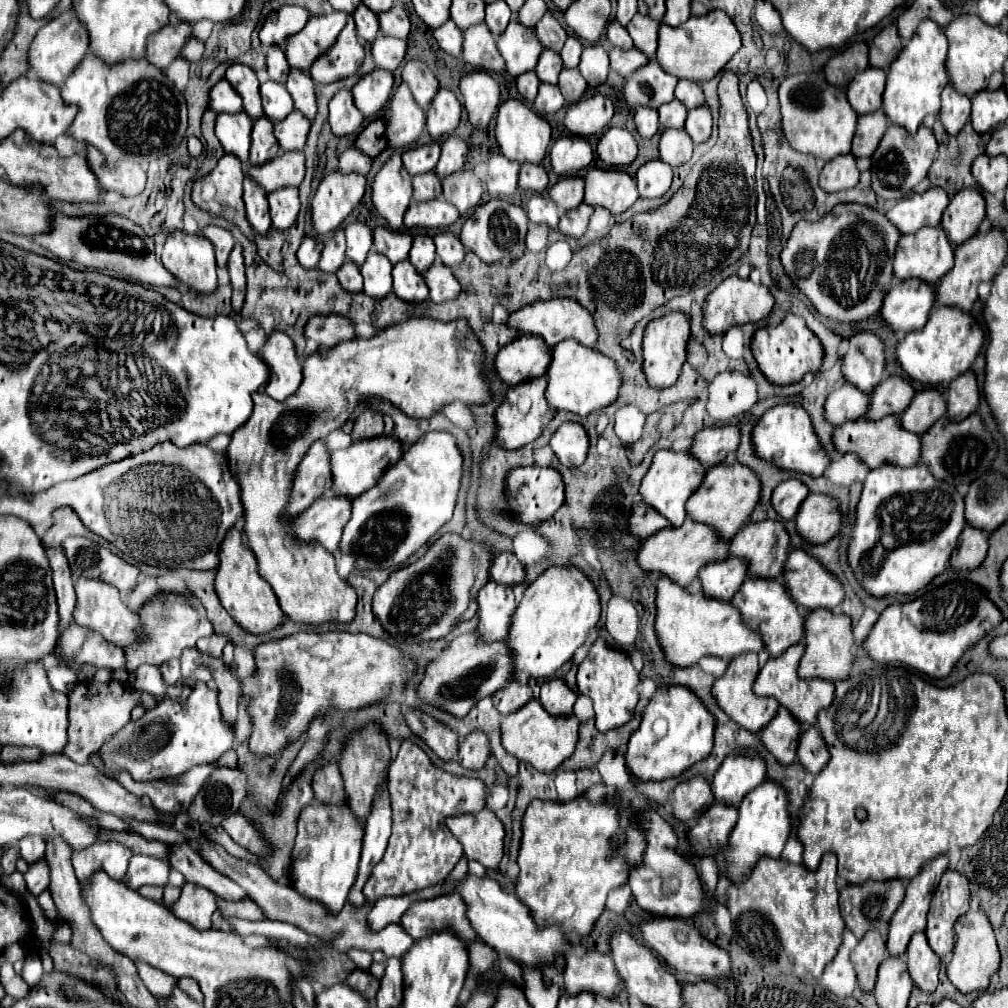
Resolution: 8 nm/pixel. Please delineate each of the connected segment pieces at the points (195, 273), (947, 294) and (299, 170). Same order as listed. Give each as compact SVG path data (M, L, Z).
M183 231L171 233L163 245L161 263L177 281L199 295L211 295L217 289L215 251L201 235L185 235Z
M989 229L985 235L975 235L967 243L955 247L955 267L935 283L935 301L937 305L947 307L963 307L971 309L977 301L977 285L989 283L997 269L1003 265L1007 255L1007 241L1001 229Z
M287 151L263 165L245 169L245 175L249 175L267 193L281 187L299 187L305 175L305 155L301 151Z

